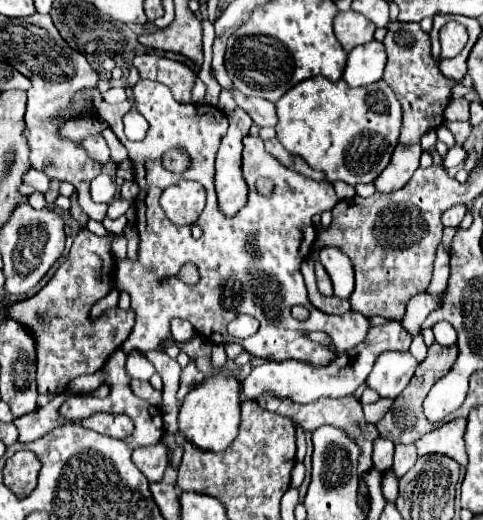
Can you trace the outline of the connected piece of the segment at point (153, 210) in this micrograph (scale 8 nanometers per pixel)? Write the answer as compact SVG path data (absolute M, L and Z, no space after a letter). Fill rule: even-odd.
M141 80L135 88L133 88L133 96L135 96L135 110L149 122L149 132L145 136L145 140L141 142L131 142L125 138L123 134L123 126L121 126L121 108L131 108L131 100L125 100L121 104L107 104L101 102L97 106L97 114L109 122L111 130L115 132L115 136L121 140L121 144L127 148L129 158L133 162L135 168L135 180L139 184L139 196L135 198L135 212L137 212L137 232L139 232L139 256L137 260L121 260L117 264L117 290L119 292L127 292L131 296L131 310L135 312L135 326L129 334L129 338L121 344L121 350L125 354L129 354L131 350L139 350L139 352L149 352L149 350L157 350L161 346L163 340L171 338L171 320L173 318L181 318L181 320L189 320L193 324L193 328L197 330L197 334L201 334L203 338L211 340L213 344L227 344L231 342L231 336L227 334L227 324L237 316L237 314L251 314L261 322L261 328L255 336L239 340L241 346L255 358L265 358L265 360L275 360L275 362L283 362L283 360L299 360L299 362L311 362L313 366L327 366L335 354L341 352L349 352L353 350L357 344L361 344L367 336L367 330L371 328L369 318L349 310L343 316L331 316L331 314L323 314L321 310L313 308L309 298L307 298L307 288L303 284L303 276L299 272L299 266L303 262L303 254L301 254L301 242L303 242L303 224L305 224L305 256L311 252L311 244L313 240L309 238L309 232L315 230L311 216L323 212L325 208L333 208L339 198L333 190L333 184L329 182L315 182L311 178L301 176L299 172L287 170L281 162L275 162L275 158L271 158L271 154L265 152L263 148L263 140L259 136L245 136L243 138L243 162L241 162L241 170L243 170L243 178L249 186L249 196L247 196L247 204L235 214L235 216L225 216L219 210L217 204L217 196L215 196L215 154L219 150L219 142L227 132L227 116L209 104L179 104L171 90L165 84L153 82L153 80ZM167 150L187 150L191 164L183 174L173 174L169 172L163 164L161 158ZM259 176L267 176L275 182L275 192L273 196L265 198L259 196L255 190L255 180ZM180 180L191 180L201 182L201 186L207 190L207 204L205 210L201 212L201 216L197 218L197 222L201 222L199 226L203 228L203 236L201 240L195 240L191 236L191 226L175 226L163 212L161 204L159 204L159 196L163 194L163 190L167 186L177 184ZM249 232L257 234L257 246L261 252L259 260L253 260L247 252L245 252L245 238ZM185 262L193 262L199 268L201 280L195 286L187 286L177 278L179 268ZM295 304L303 304L305 308L311 310L311 318L307 322L299 322L291 316L291 308ZM313 330L325 330L331 340L335 342L335 352L329 352L327 348L323 348L317 342L311 342L305 334L313 332Z

